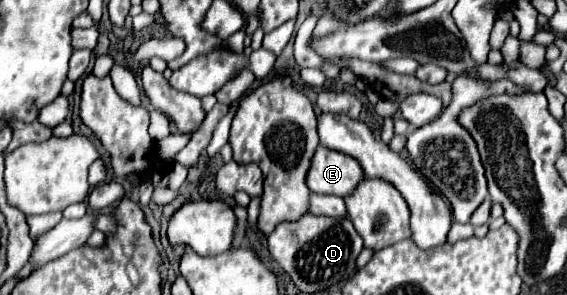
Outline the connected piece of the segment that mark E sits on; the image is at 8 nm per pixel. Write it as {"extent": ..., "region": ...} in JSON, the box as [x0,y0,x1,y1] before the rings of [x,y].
{"extent":[307,145,363,197],"region":[[[319,145],[307,171],[307,187],[311,187],[313,193],[345,197],[363,177],[363,169],[357,159]]]}

